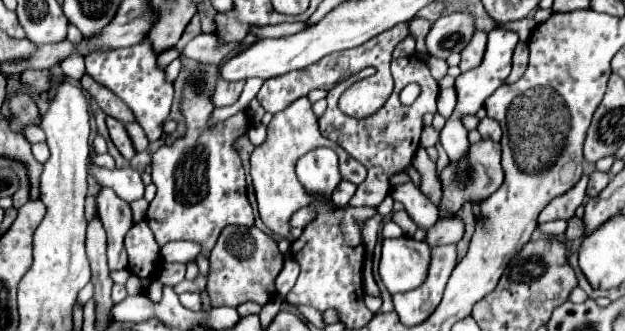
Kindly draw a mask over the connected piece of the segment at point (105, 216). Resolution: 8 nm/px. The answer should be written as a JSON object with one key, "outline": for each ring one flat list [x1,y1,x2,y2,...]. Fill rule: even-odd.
{"outline":[[101,187,97,195,97,211,103,227,107,231,107,257,109,269,125,269,127,253,123,253,123,237,133,225,131,207,127,201,119,199,113,189]]}

